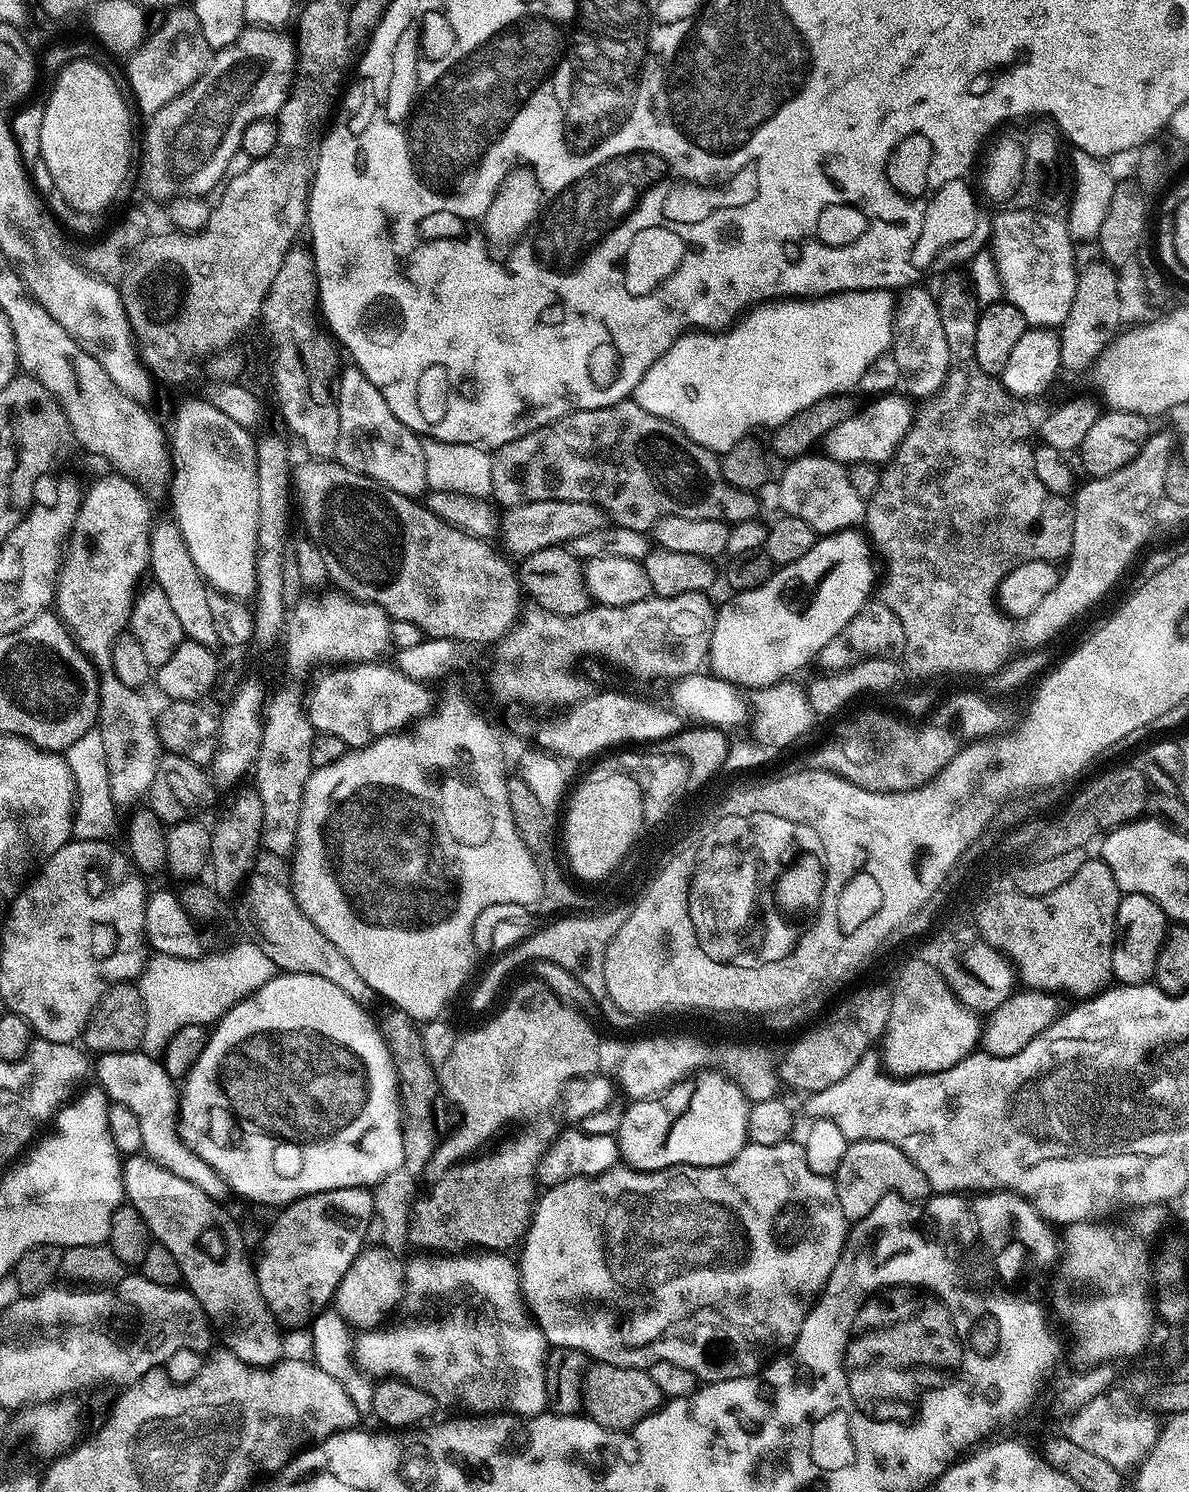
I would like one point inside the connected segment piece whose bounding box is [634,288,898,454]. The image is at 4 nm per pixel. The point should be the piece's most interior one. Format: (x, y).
(784, 356)

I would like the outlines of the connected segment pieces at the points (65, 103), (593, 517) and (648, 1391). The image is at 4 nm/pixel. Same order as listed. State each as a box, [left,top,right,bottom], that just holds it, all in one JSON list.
[[39,58,132,214],[502,500,610,558],[582,1362,666,1432]]

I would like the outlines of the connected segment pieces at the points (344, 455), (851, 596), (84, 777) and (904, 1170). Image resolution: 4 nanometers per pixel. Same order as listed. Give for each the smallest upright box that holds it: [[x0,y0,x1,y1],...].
[[334,366,426,498],[708,530,878,690],[66,730,118,840],[834,1141,933,1222]]

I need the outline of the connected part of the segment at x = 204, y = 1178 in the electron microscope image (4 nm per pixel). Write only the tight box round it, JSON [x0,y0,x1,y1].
[94,1050,226,1197]

